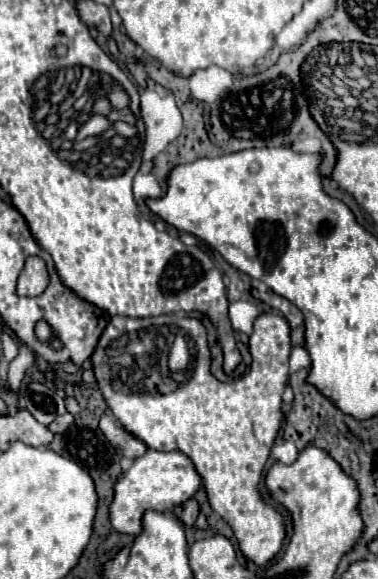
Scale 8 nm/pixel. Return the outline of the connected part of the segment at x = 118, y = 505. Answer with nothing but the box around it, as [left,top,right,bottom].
[109,449,201,535]

